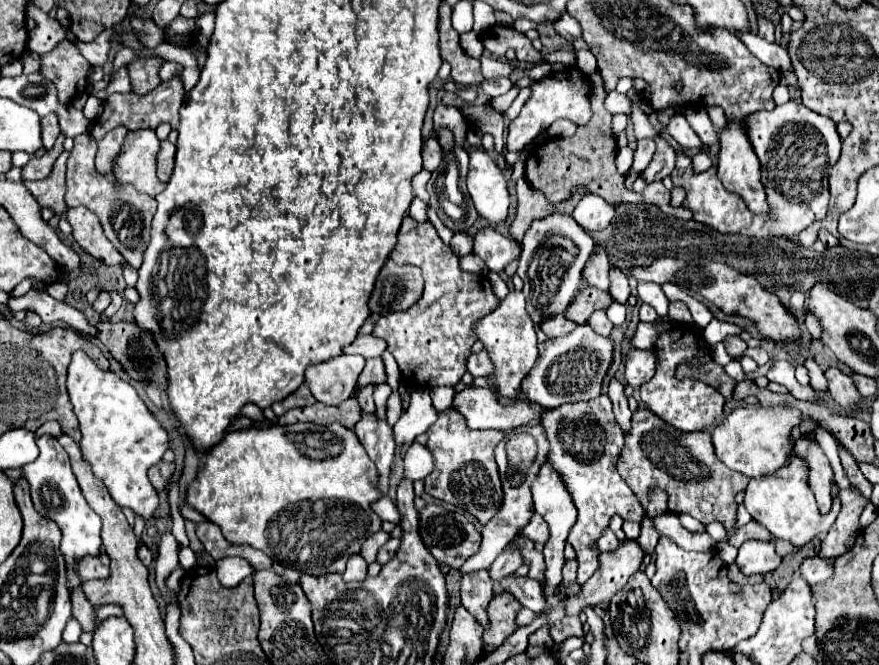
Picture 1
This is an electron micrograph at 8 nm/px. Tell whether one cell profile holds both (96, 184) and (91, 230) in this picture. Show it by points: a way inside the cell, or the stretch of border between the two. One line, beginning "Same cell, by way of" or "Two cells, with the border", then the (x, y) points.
Two cells, with the border (78, 206), (86, 207), (94, 212), (99, 218), (107, 241), (110, 241), (114, 248), (120, 252), (124, 257), (124, 261)

